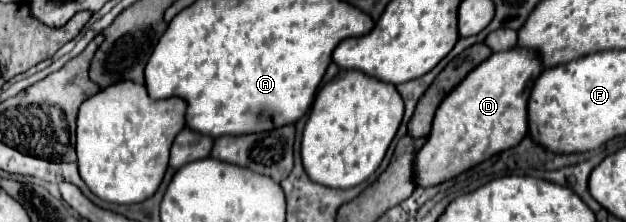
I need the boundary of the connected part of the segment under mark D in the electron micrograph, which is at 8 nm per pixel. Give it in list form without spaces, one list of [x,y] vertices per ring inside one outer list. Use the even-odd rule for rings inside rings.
[[[522,46],[496,52],[476,66],[436,110],[432,132],[416,156],[416,184],[440,184],[498,152],[518,146],[528,134],[530,90],[544,68],[542,56]]]

